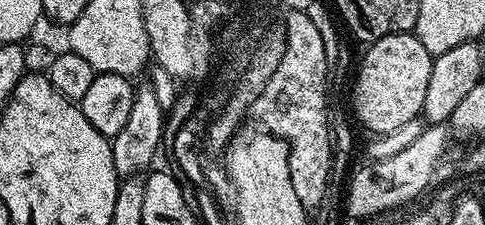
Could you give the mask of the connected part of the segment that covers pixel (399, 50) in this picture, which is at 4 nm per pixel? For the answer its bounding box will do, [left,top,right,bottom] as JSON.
[353,32,433,135]

